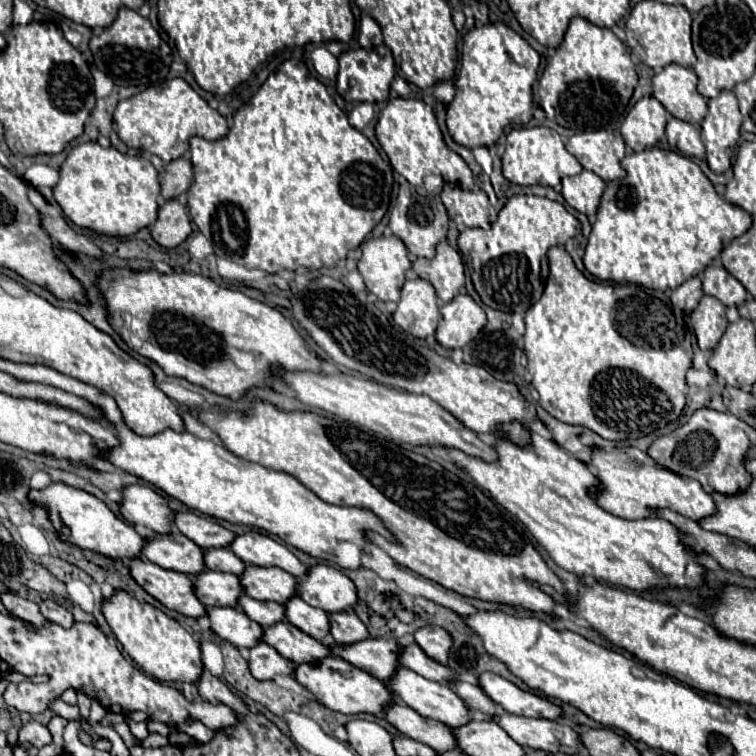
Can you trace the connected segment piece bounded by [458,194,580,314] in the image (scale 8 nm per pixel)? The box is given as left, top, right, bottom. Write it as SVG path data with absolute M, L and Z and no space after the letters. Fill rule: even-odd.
M512 196L500 210L490 230L466 228L460 232L458 248L466 260L472 284L480 300L500 312L526 312L534 306L542 292L544 280L540 274L542 260L552 246L564 246L566 240L580 234L580 222L558 202L540 196Z

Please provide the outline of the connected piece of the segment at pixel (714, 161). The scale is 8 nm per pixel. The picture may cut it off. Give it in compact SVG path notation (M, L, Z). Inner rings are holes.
M726 90L718 98L708 100L708 114L702 122L702 142L706 146L706 160L712 172L722 174L732 166L730 156L740 138L740 126L742 126L742 114L740 114L738 100L732 92Z

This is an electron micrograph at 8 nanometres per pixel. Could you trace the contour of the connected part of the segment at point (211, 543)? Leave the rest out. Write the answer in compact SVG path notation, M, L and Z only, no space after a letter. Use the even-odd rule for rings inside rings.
M176 514L176 528L194 540L202 548L226 548L230 540L234 540L234 532L212 522L210 518L202 518L198 514Z

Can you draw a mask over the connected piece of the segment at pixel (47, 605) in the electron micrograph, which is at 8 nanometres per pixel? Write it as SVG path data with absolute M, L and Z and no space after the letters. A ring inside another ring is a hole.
M52 600L42 602L42 604L40 604L40 610L42 610L42 614L44 614L50 622L60 624L62 628L72 628L72 626L74 626L74 616L72 616L72 612L66 610L66 608L62 608L62 606L58 606L58 604L54 604Z

